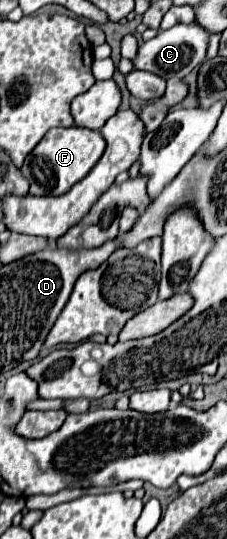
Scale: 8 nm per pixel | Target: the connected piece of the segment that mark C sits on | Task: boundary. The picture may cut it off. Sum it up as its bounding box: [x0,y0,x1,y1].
[134,23,210,79]

